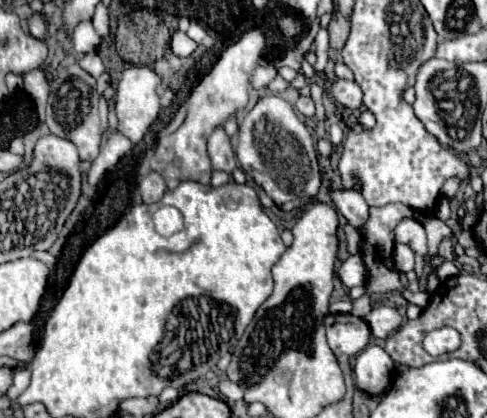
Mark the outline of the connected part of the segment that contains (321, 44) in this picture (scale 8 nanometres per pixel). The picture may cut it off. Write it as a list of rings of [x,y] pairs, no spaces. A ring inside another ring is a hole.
[[[320,28],[314,40],[314,46],[316,46],[316,56],[318,56],[318,62],[316,62],[314,70],[322,72],[326,68],[326,62],[329,61],[329,34],[327,29]]]

